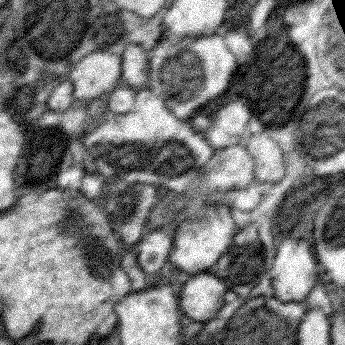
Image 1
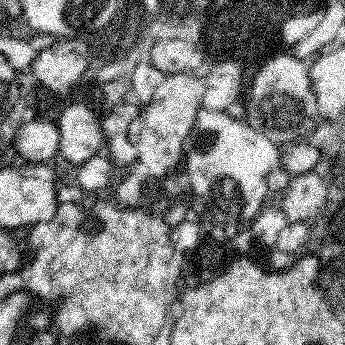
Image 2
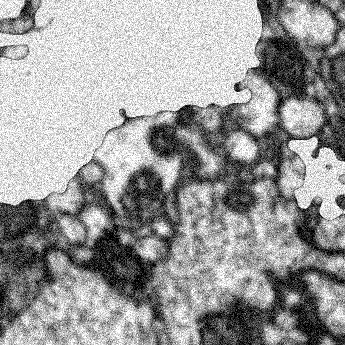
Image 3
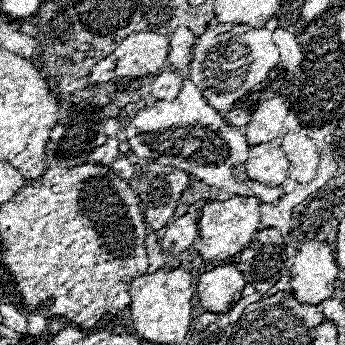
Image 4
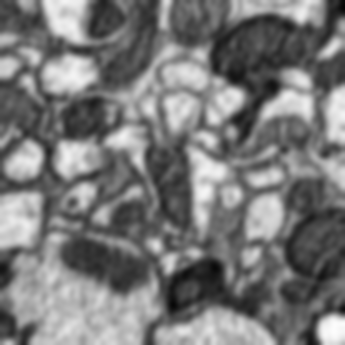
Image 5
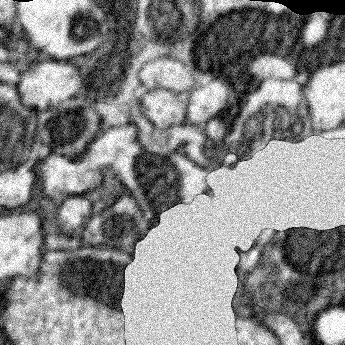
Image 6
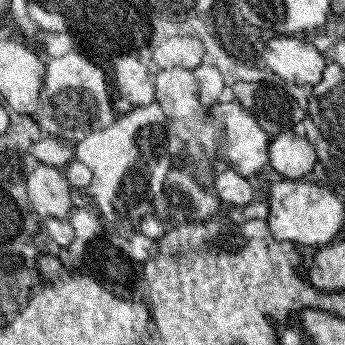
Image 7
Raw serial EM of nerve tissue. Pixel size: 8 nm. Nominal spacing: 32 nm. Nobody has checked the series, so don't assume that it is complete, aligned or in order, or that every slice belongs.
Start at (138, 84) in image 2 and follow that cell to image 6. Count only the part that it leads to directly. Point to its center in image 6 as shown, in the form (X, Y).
(171, 190)

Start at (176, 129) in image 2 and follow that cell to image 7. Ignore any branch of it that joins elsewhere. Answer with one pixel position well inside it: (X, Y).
(177, 91)

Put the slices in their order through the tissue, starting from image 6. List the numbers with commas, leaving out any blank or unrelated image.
6, 4, 5, 1, 7, 3, 2

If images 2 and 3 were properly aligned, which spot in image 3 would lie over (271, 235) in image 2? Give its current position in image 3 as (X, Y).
(93, 229)

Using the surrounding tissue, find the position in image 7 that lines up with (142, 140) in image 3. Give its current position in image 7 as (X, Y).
(128, 141)

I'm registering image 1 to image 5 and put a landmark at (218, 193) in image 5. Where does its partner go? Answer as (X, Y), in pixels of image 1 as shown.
(130, 113)

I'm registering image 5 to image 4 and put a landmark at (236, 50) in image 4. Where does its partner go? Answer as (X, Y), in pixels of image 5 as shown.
(297, 128)

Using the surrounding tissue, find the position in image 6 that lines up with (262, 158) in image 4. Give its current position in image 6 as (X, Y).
(171, 114)

